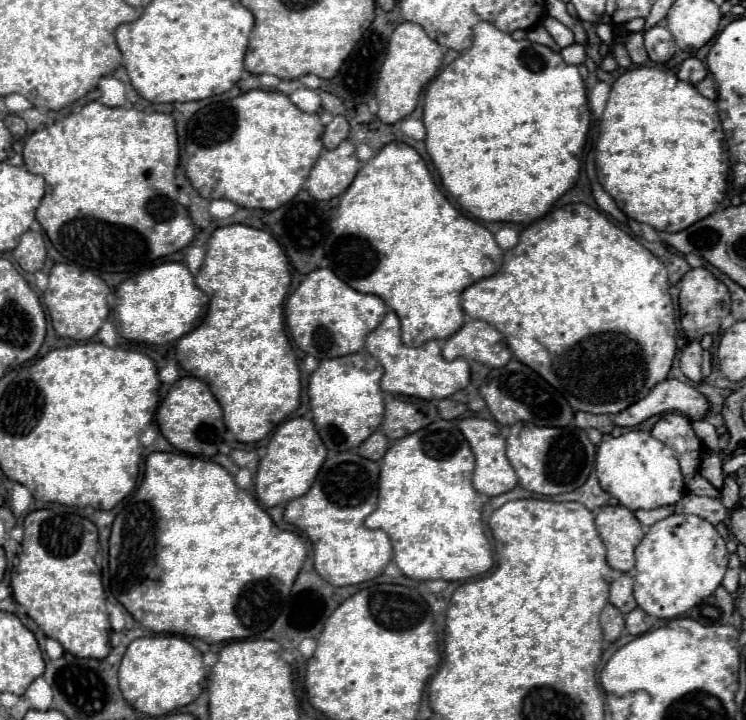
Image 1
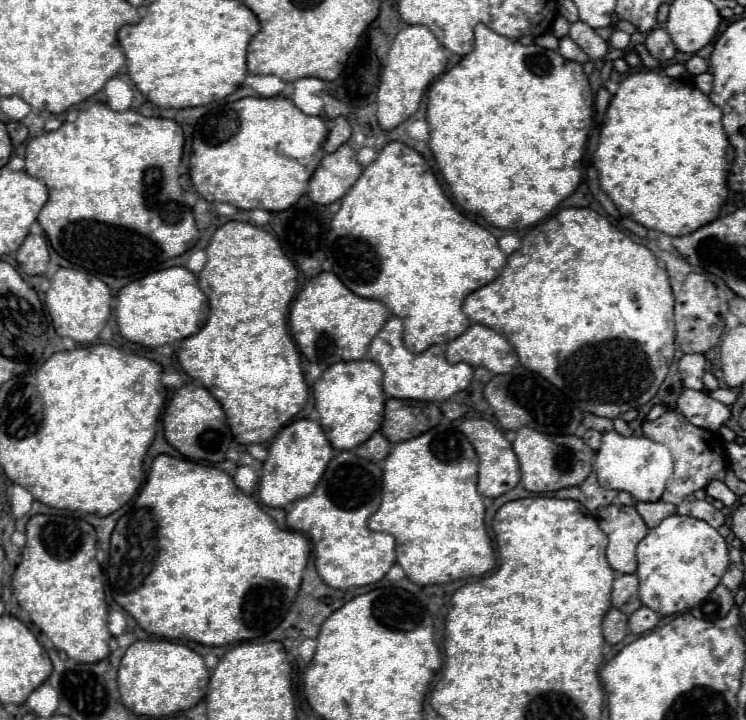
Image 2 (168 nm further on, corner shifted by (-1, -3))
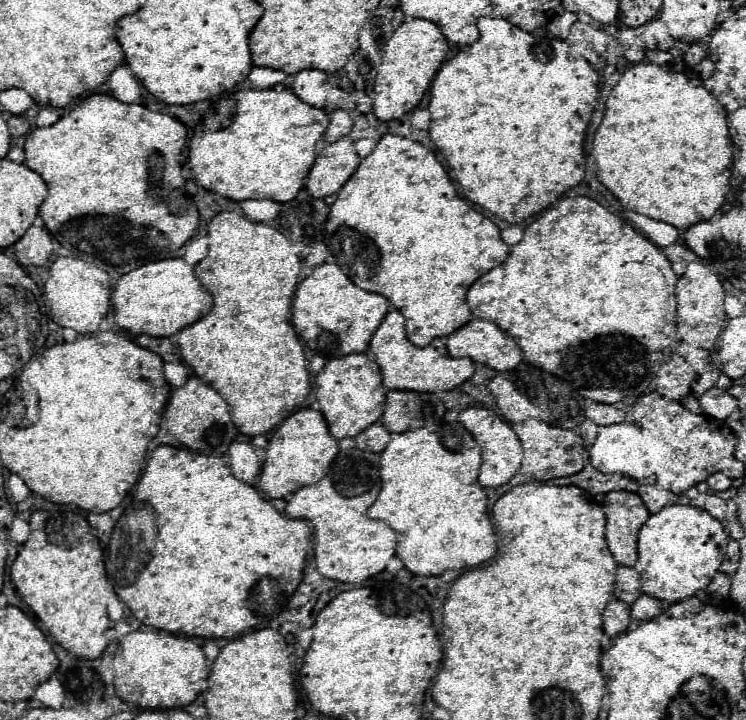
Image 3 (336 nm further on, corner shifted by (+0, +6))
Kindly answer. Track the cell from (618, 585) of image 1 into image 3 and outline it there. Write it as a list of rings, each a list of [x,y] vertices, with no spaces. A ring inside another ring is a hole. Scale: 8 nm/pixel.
[[[620,567],[616,577],[616,599],[632,605],[638,595],[642,595],[642,581],[640,575],[632,567]]]

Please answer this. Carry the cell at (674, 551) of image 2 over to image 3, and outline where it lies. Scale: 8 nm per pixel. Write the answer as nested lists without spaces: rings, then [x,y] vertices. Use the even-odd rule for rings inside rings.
[[[666,505],[660,513],[648,517],[638,533],[638,569],[642,577],[642,591],[654,599],[674,603],[694,595],[712,581],[720,569],[726,553],[726,533],[722,523],[700,507]]]

